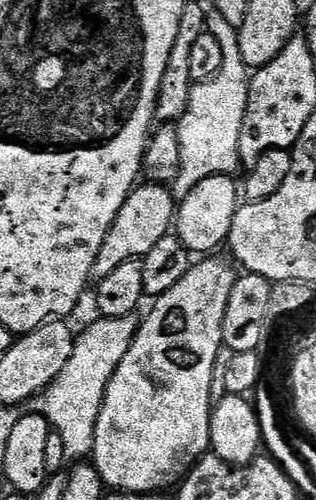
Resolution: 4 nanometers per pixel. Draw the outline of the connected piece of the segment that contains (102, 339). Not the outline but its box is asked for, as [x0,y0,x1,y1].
[39,316,139,460]

